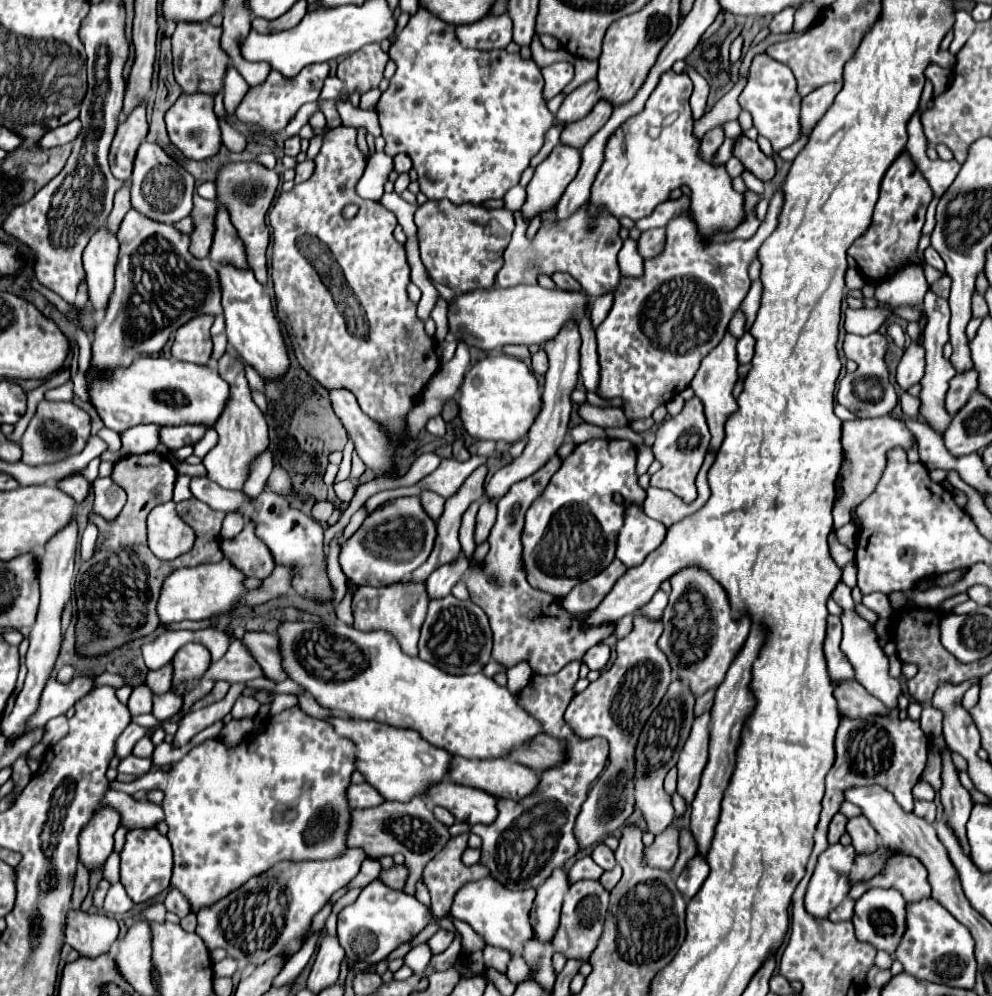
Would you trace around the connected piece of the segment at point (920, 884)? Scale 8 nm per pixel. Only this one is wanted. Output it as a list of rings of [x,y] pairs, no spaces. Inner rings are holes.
[[[891,855],[883,871],[869,879],[869,887],[893,887],[903,893],[905,901],[921,901],[931,897],[927,869],[911,857]]]

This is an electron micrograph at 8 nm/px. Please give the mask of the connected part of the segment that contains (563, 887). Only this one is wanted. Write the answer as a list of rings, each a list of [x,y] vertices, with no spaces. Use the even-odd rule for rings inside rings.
[[[559,867],[551,877],[537,889],[537,897],[531,911],[531,923],[535,927],[535,937],[541,941],[551,941],[559,927],[559,913],[563,897],[569,887],[569,871]]]

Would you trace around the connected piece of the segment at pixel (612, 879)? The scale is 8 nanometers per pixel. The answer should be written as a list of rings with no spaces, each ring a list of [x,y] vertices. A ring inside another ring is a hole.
[[[617,865],[615,869],[611,869],[611,871],[605,871],[603,875],[601,875],[601,885],[607,889],[607,891],[611,891],[617,883],[619,883],[619,879],[621,879],[621,867]]]

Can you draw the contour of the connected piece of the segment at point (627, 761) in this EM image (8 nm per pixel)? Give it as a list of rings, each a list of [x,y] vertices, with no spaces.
[[[637,619],[633,631],[617,643],[617,659],[613,667],[603,671],[595,683],[589,683],[585,691],[577,693],[563,715],[565,723],[573,729],[575,735],[582,739],[605,737],[611,747],[607,773],[603,773],[601,781],[591,787],[575,823],[581,849],[601,843],[607,835],[619,831],[635,811],[635,743],[643,723],[647,721],[647,715],[651,715],[651,711],[659,705],[661,697],[667,693],[669,683],[673,681],[667,657],[657,647],[661,631],[661,623],[647,623],[647,619]]]

